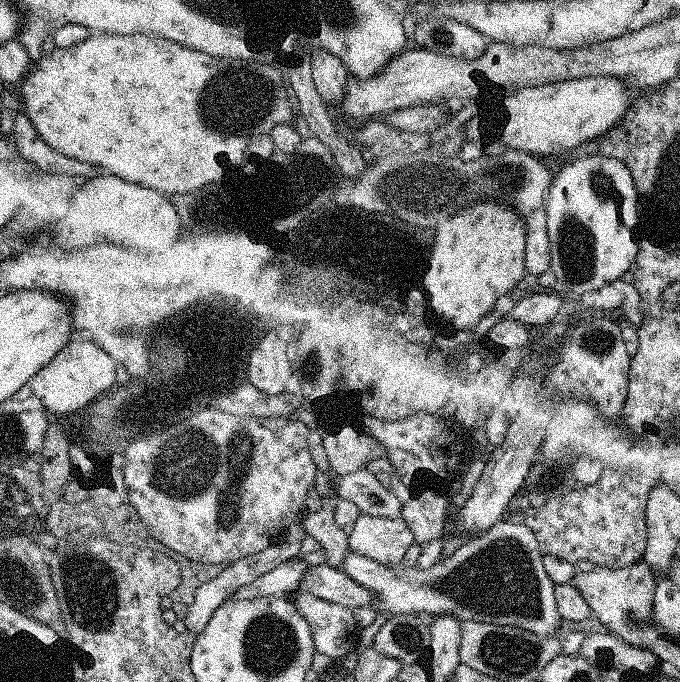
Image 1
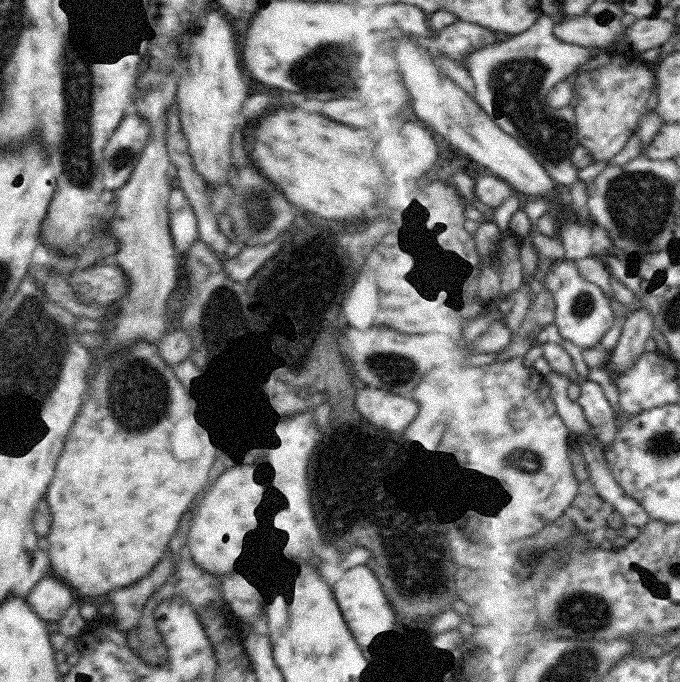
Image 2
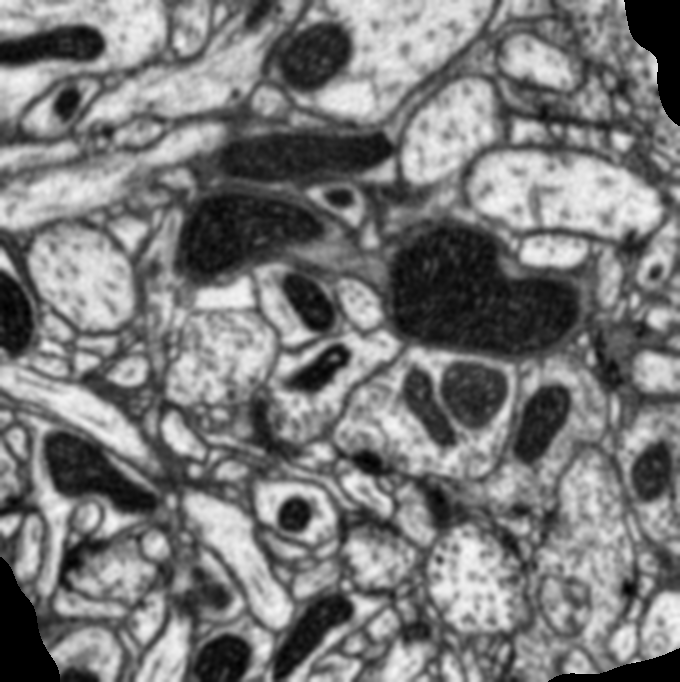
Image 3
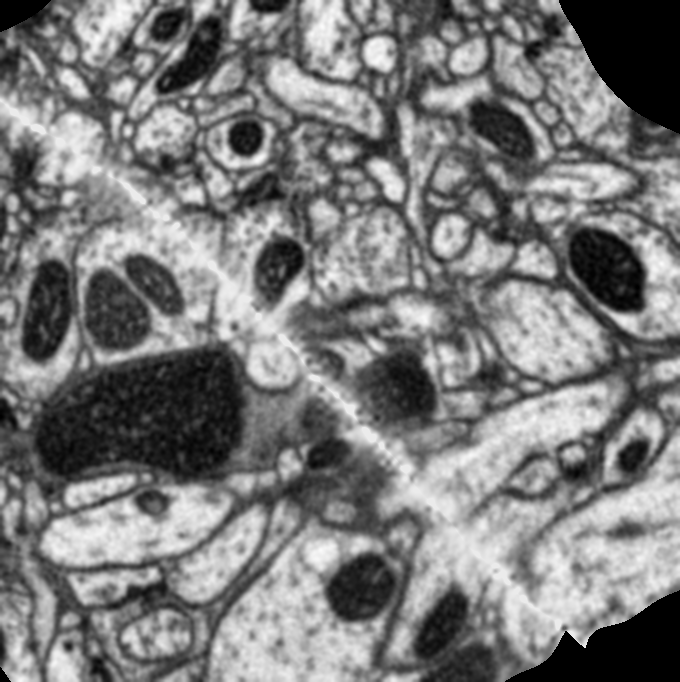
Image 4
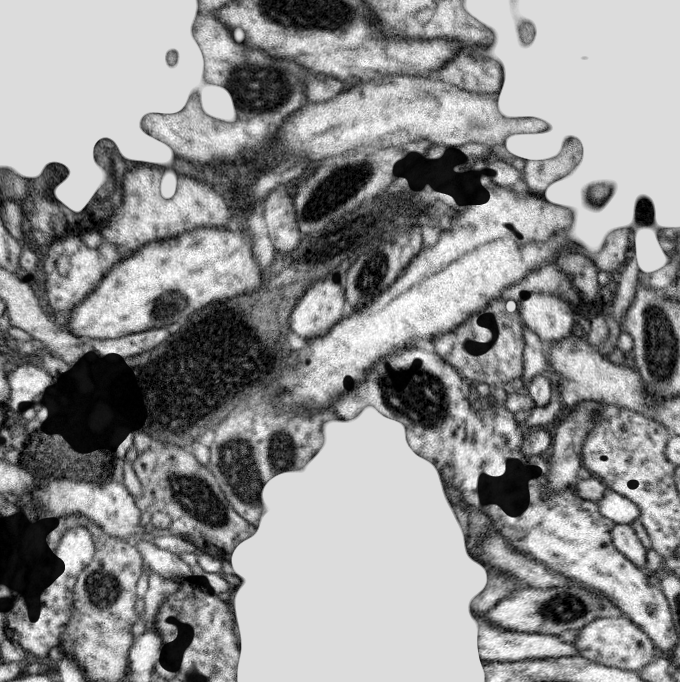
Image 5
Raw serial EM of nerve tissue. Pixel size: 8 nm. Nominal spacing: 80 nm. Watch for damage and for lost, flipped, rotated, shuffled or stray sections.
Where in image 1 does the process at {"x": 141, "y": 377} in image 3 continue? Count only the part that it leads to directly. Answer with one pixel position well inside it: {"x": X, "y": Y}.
{"x": 506, "y": 335}

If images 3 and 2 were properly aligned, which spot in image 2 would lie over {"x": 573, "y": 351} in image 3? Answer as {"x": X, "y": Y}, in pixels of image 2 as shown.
{"x": 465, "y": 619}

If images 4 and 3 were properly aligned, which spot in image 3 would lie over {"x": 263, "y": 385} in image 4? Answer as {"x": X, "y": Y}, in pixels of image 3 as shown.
{"x": 382, "y": 288}

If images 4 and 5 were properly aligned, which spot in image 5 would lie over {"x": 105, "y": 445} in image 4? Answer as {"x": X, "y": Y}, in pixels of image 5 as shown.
{"x": 167, "y": 375}

